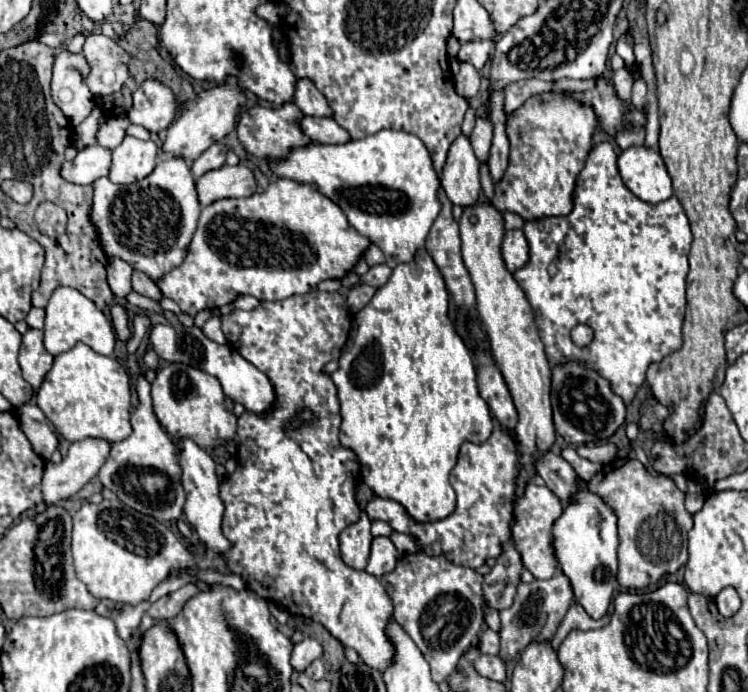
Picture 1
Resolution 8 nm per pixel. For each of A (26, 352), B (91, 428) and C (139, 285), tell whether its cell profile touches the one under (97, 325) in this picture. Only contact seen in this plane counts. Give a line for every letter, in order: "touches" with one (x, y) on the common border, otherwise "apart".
A: touches (44, 345)
B: touches (86, 345)
C: apart

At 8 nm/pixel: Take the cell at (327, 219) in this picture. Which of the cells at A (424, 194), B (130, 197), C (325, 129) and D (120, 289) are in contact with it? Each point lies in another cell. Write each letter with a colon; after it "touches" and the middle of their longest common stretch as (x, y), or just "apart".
A: touches (329, 200)
B: touches (187, 249)
C: apart
D: apart

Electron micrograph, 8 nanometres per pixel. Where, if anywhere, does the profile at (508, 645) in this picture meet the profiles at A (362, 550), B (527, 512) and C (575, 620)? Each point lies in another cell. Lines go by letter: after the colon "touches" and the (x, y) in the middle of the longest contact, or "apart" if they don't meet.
A: apart
B: touches (547, 579)
C: touches (561, 621)

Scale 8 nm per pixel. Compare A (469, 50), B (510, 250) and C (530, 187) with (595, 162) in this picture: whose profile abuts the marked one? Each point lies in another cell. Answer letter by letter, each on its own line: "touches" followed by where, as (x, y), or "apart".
A: apart
B: touches (529, 250)
C: touches (573, 195)

